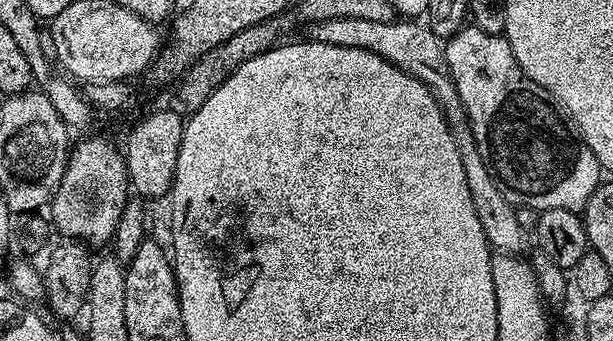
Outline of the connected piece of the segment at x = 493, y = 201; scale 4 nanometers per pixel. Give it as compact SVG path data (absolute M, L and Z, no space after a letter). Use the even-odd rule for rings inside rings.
M331 18L321 22L305 25L305 37L309 41L334 44L338 48L362 48L382 56L390 64L394 64L405 74L416 78L432 93L434 100L444 111L448 126L456 137L456 147L462 156L462 168L466 172L466 184L470 188L470 200L474 200L474 212L478 212L478 220L482 224L482 232L486 232L486 240L493 251L504 256L516 256L521 253L520 245L526 241L522 228L518 228L518 216L514 203L502 192L502 188L494 180L490 168L482 160L476 147L472 130L468 126L468 117L464 114L464 105L460 102L458 92L454 88L452 74L448 71L448 61L444 59L444 42L434 36L427 25L416 20L354 20L353 18Z

